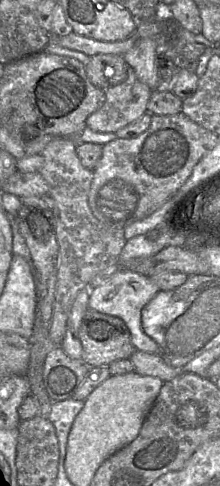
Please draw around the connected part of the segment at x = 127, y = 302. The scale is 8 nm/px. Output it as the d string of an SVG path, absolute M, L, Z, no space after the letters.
M119 268L102 284L91 290L88 308L102 314L118 317L124 321L129 329L131 342L137 351L158 356L156 343L145 334L141 323L141 312L149 301L158 293L158 287L150 277Z

